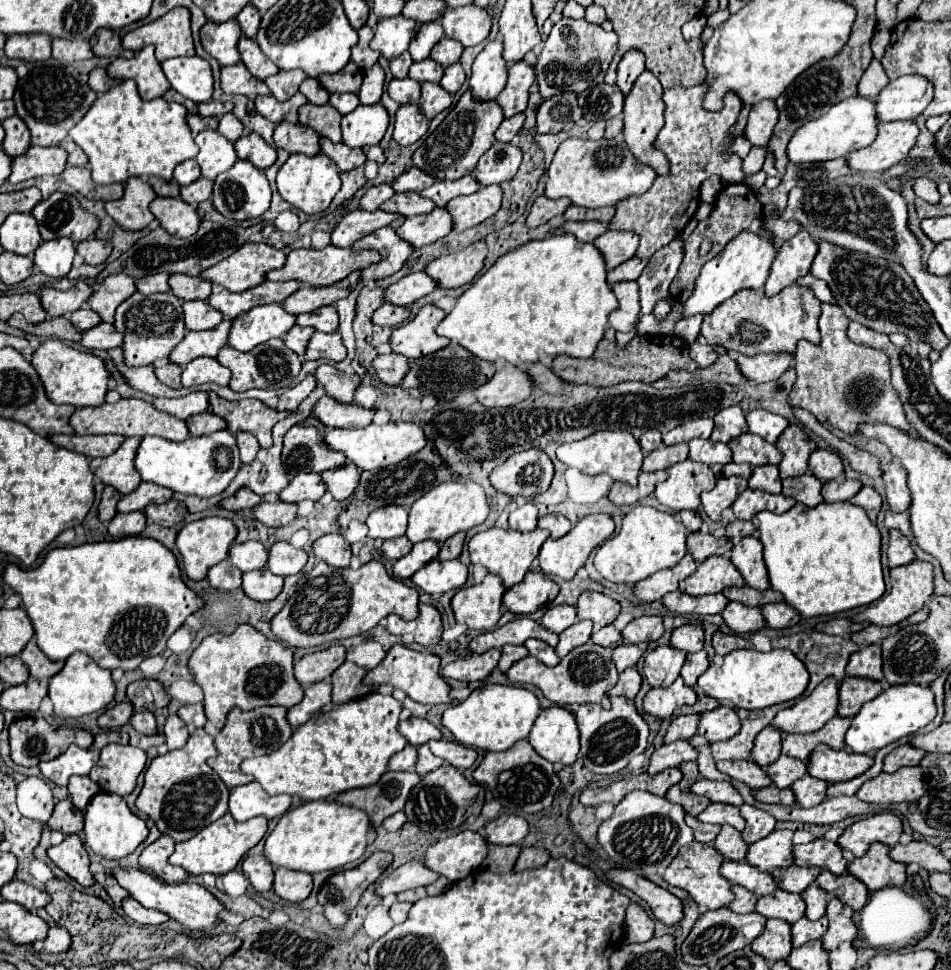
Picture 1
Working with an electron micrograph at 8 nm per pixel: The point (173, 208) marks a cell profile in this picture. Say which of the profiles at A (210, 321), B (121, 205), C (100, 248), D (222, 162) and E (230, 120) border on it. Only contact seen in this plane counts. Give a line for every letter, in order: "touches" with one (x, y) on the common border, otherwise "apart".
A: apart
B: touches (150, 209)
C: apart
D: apart
E: apart

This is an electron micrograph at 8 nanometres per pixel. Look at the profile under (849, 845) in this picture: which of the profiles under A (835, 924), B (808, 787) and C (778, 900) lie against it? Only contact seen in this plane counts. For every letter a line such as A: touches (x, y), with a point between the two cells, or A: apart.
A: apart
B: apart
C: apart

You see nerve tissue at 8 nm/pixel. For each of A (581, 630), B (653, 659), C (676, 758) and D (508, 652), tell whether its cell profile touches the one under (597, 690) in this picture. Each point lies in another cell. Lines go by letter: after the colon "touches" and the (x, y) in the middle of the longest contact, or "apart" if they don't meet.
A: touches (575, 647)
B: apart
C: apart
D: touches (516, 661)

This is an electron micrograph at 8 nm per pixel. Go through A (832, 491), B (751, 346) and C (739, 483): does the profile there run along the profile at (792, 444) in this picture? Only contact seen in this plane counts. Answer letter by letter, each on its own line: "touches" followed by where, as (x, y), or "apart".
A: apart
B: apart
C: apart

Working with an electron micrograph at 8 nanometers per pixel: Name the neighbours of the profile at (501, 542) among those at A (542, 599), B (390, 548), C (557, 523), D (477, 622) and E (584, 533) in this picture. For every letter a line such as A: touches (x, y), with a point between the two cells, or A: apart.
A: touches (519, 583)
B: apart
C: touches (545, 529)
D: touches (500, 578)
E: touches (541, 546)

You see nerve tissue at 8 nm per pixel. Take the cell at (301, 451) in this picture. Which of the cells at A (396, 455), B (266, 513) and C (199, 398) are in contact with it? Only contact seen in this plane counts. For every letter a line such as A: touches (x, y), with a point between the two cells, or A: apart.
A: touches (335, 450)
B: apart
C: apart

